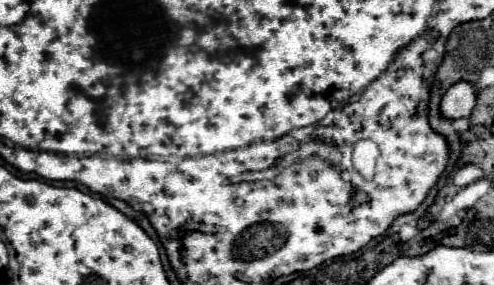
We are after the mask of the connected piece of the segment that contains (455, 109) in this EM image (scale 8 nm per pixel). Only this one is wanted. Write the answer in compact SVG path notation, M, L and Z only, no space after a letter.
M454 83L442 97L440 111L448 119L460 119L472 113L476 105L476 87L472 83Z

